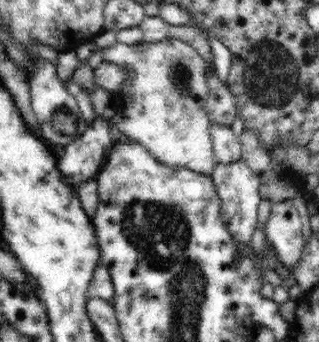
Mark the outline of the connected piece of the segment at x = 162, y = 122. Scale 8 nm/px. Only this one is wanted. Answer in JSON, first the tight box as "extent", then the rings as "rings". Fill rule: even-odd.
{"extent":[101,38,215,177],"rings":[[[166,38],[158,42],[142,41],[132,45],[116,43],[101,49],[101,53],[106,62],[120,65],[130,75],[128,82],[124,82],[124,88],[120,86],[123,101],[119,101],[117,113],[112,117],[124,138],[138,142],[156,161],[170,168],[187,168],[212,177],[215,159],[209,131],[211,122],[205,109],[209,91],[208,70],[206,62],[198,52],[180,39]]]}

